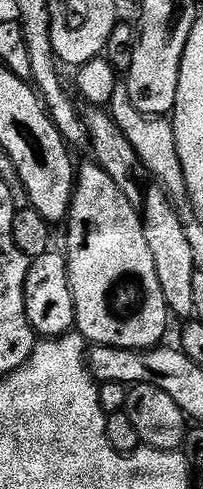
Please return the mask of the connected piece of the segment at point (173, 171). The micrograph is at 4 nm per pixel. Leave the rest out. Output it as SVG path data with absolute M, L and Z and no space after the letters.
M123 84L116 85L109 113L117 127L133 146L134 151L137 152L144 171L150 177L152 174L155 177L152 179L162 186L171 195L172 199L186 199L185 172L181 168L181 156L177 156L177 140L175 139L175 127L172 119L158 114L146 114L137 108L133 108L133 100L129 100L129 92L126 85Z

